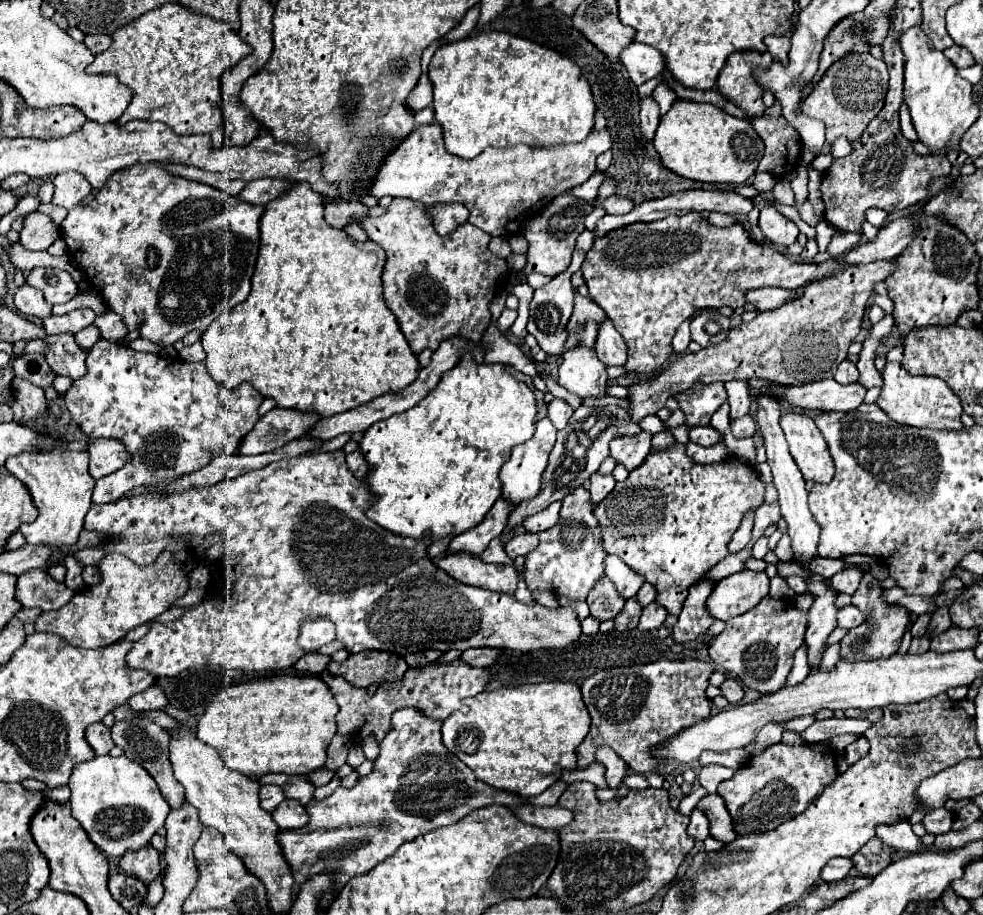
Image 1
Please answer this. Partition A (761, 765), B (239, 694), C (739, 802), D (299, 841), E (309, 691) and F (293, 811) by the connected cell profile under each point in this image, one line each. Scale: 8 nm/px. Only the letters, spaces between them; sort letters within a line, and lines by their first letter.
A C
B E
D
F

